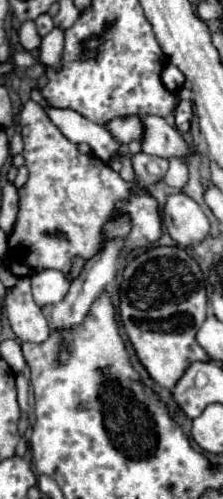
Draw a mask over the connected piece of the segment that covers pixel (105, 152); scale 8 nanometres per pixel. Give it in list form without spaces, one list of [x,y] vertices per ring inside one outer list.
[[[45,107],[47,117],[51,123],[73,143],[87,143],[93,153],[101,161],[109,161],[119,151],[119,141],[111,137],[111,133],[105,129],[105,125],[93,123],[79,115],[73,109],[57,109],[57,107]]]

